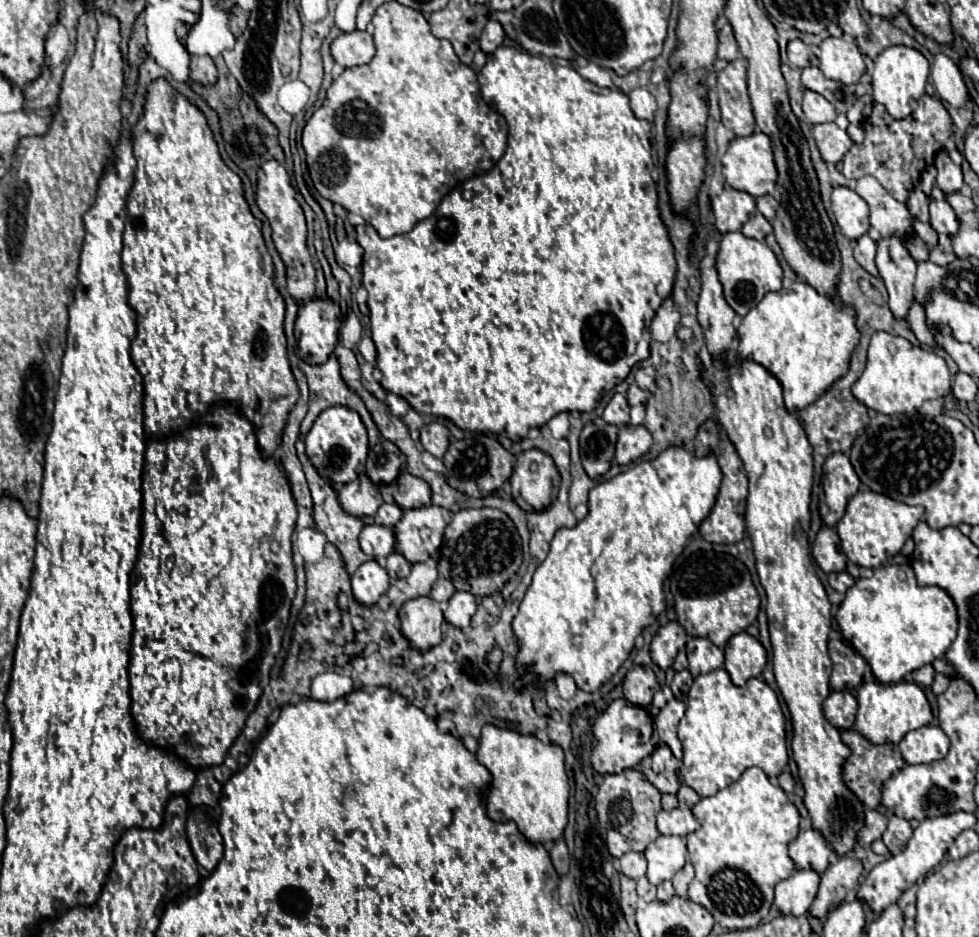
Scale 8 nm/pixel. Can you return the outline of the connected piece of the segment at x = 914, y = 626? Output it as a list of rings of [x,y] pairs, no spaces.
[[[884,565],[874,569],[870,579],[858,579],[854,587],[846,591],[846,599],[836,613],[836,621],[844,639],[870,663],[872,673],[880,683],[898,683],[918,667],[924,667],[934,659],[942,659],[950,643],[956,639],[958,629],[956,607],[950,595],[946,595],[942,587],[920,587],[910,565]]]

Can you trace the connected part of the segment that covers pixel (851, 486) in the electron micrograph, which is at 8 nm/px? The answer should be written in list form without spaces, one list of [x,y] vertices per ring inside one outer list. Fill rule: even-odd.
[[[834,453],[830,459],[824,463],[824,475],[822,475],[822,489],[824,489],[824,499],[818,505],[820,517],[826,525],[834,527],[844,511],[848,499],[858,491],[860,479],[844,453]]]

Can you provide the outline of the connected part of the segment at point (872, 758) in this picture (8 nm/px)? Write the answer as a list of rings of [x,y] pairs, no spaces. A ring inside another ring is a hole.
[[[850,729],[850,731],[842,731],[842,741],[850,747],[850,757],[844,763],[842,769],[842,779],[846,783],[846,787],[860,799],[860,803],[868,809],[878,809],[882,805],[882,787],[886,783],[886,779],[890,779],[892,775],[896,775],[904,765],[904,757],[900,753],[898,747],[884,743],[884,745],[874,745],[870,743],[864,735],[860,735],[858,731]]]

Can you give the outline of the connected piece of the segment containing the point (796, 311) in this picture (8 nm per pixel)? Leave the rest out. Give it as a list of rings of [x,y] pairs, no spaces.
[[[794,281],[782,291],[768,293],[742,319],[738,327],[738,357],[752,359],[776,375],[782,383],[788,411],[798,411],[814,403],[836,379],[846,375],[858,339],[854,307],[820,295],[808,283]]]

